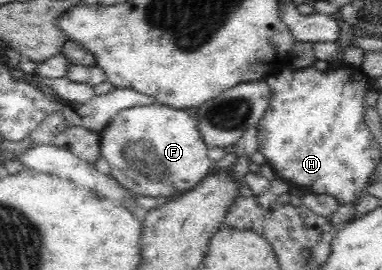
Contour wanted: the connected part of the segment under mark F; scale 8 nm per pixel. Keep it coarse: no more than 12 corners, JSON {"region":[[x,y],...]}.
{"region":[[119,111],[100,155],[134,195],[171,200],[212,169],[197,118]]}

